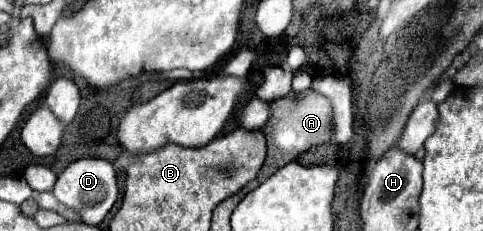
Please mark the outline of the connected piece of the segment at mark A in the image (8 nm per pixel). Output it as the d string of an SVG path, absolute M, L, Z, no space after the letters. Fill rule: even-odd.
M307 89L303 93L291 93L271 103L271 123L263 127L263 133L267 135L267 159L263 169L259 171L259 177L247 185L247 191L255 189L261 181L265 181L283 165L295 161L297 155L309 151L315 145L329 143L333 137L333 105L327 97L315 93L313 89Z

